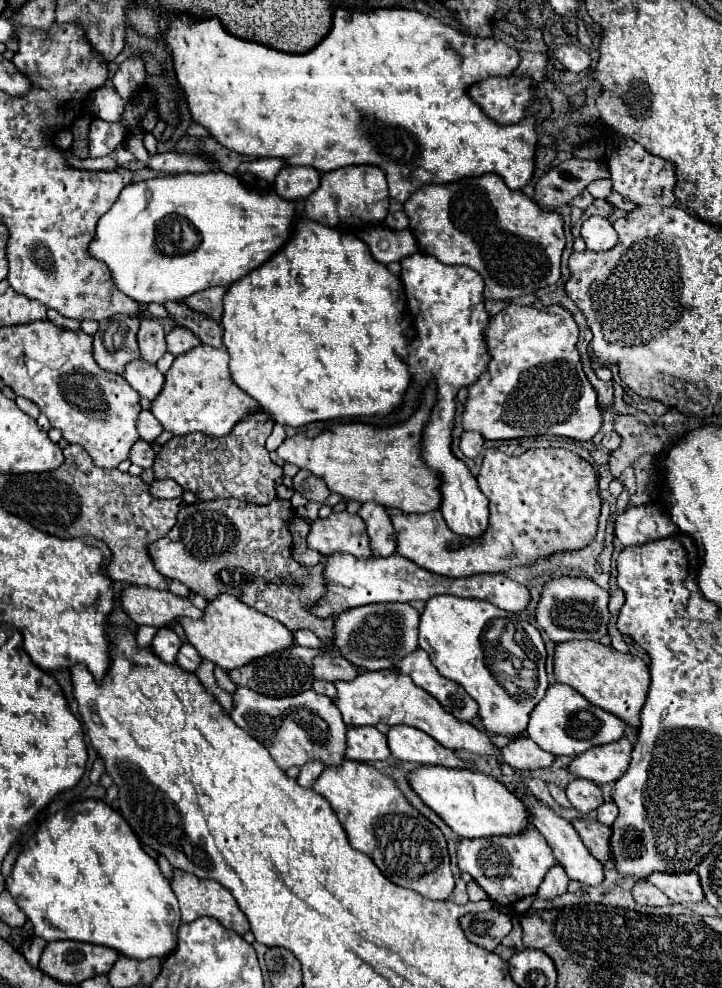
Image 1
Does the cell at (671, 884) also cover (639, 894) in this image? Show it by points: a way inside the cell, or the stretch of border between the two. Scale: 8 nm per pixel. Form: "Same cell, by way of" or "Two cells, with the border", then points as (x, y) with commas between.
Two cells, with the border (645, 880), (645, 882), (656, 886), (662, 891), (669, 900), (673, 901), (673, 904)

